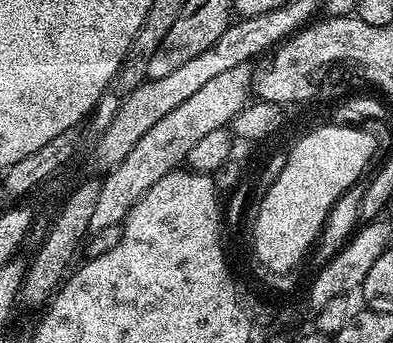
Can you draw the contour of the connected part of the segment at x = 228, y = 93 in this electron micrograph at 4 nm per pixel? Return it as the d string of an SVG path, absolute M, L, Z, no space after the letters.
M247 64L234 66L234 70L226 70L223 74L217 74L211 82L205 82L191 98L186 98L186 102L181 102L156 125L150 126L150 130L138 138L134 150L130 150L117 168L105 175L108 177L100 180L98 203L94 205L94 214L90 217L91 231L123 224L126 214L138 202L138 198L142 198L142 194L146 194L146 190L150 190L158 178L166 178L166 174L177 171L187 161L190 149L203 136L219 128L228 128L232 119L250 103L253 92L253 69Z

